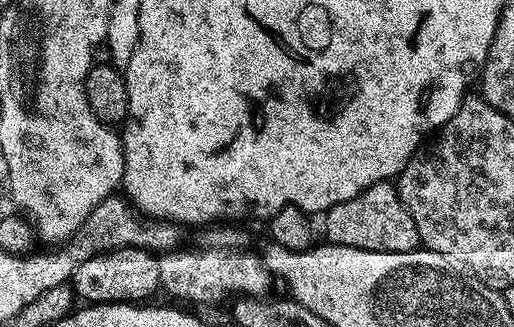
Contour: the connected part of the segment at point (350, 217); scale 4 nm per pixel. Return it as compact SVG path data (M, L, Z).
M392 181L376 182L374 186L369 186L359 196L335 204L324 215L324 218L325 234L329 237L326 239L334 246L350 246L351 248L370 250L371 252L411 252L418 249L421 241L419 232L415 228L415 220L411 220L407 208L397 195L397 187Z

